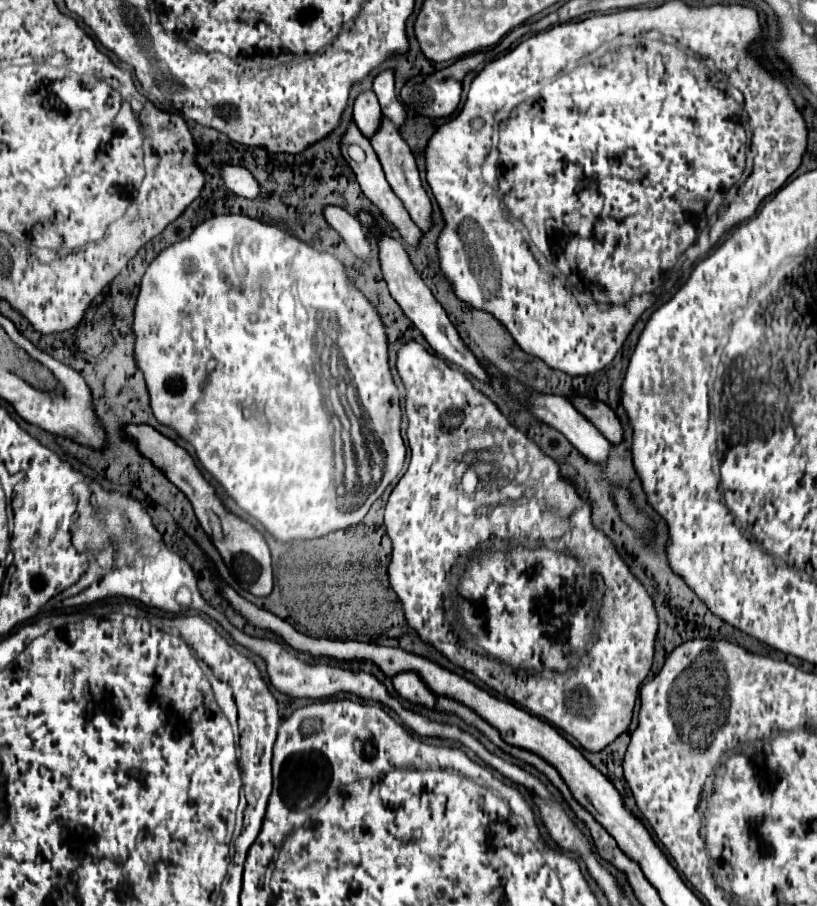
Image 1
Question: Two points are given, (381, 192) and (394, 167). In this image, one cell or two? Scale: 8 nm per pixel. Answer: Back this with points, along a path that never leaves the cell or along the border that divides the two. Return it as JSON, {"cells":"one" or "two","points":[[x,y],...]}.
{"cells":"two","points":[[369,139],[373,151],[376,152],[376,156],[378,156],[381,167],[385,172],[390,188],[402,200],[410,218],[422,231]]}

